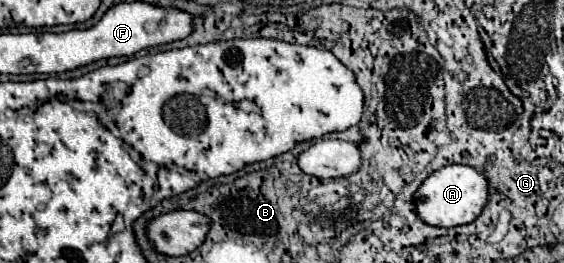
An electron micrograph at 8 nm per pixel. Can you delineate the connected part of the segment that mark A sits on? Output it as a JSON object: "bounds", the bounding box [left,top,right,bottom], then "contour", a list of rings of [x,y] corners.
{"bounds":[414,165,488,227],"contour":[[[446,165],[430,173],[414,193],[416,215],[432,227],[456,227],[472,223],[488,201],[488,181],[468,165]]]}

